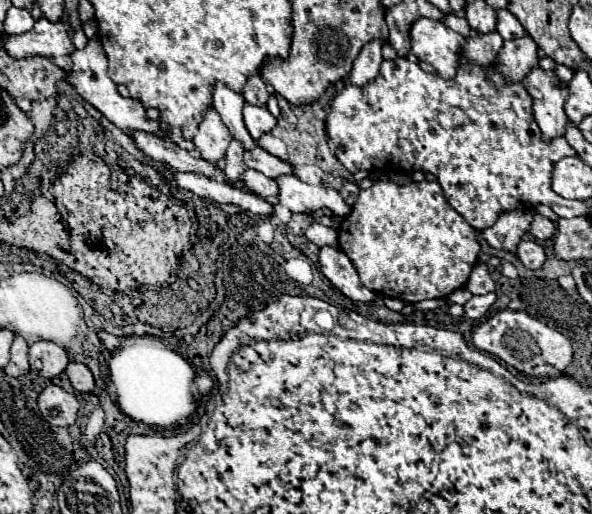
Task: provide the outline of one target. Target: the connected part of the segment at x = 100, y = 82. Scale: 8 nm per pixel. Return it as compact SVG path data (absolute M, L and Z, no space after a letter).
M90 39L88 45L80 51L74 51L72 53L72 63L74 63L74 71L68 73L68 79L70 83L76 87L76 91L80 93L80 97L88 103L92 103L106 119L110 119L116 127L124 129L124 131L142 131L142 133L148 133L148 135L154 135L158 139L164 139L164 141L170 141L186 151L196 151L196 145L194 141L182 137L182 131L178 127L172 127L172 125L164 125L158 121L158 119L148 119L146 117L146 107L142 105L142 101L138 99L124 99L118 89L116 89L116 83L110 79L108 75L108 61L106 61L106 53L102 49L102 43L98 39Z

